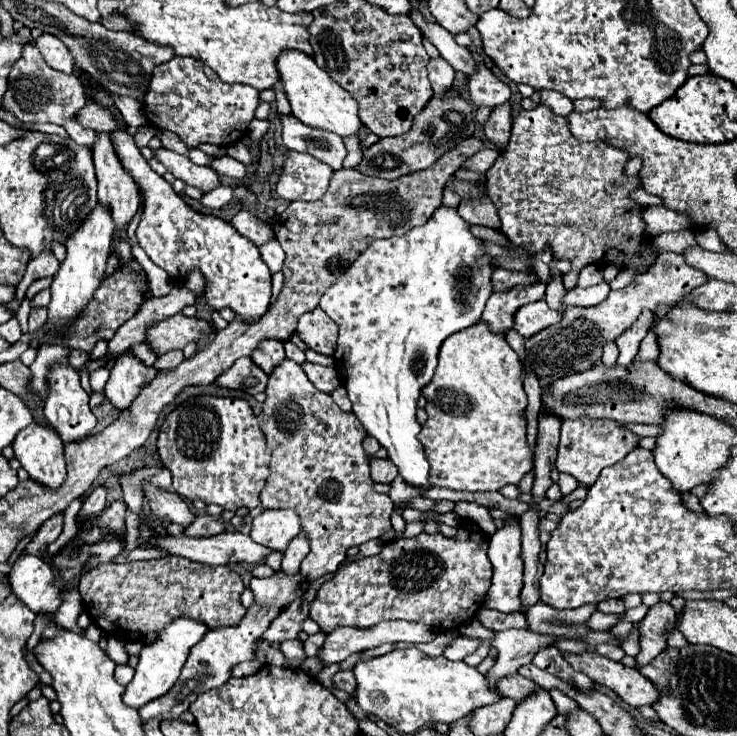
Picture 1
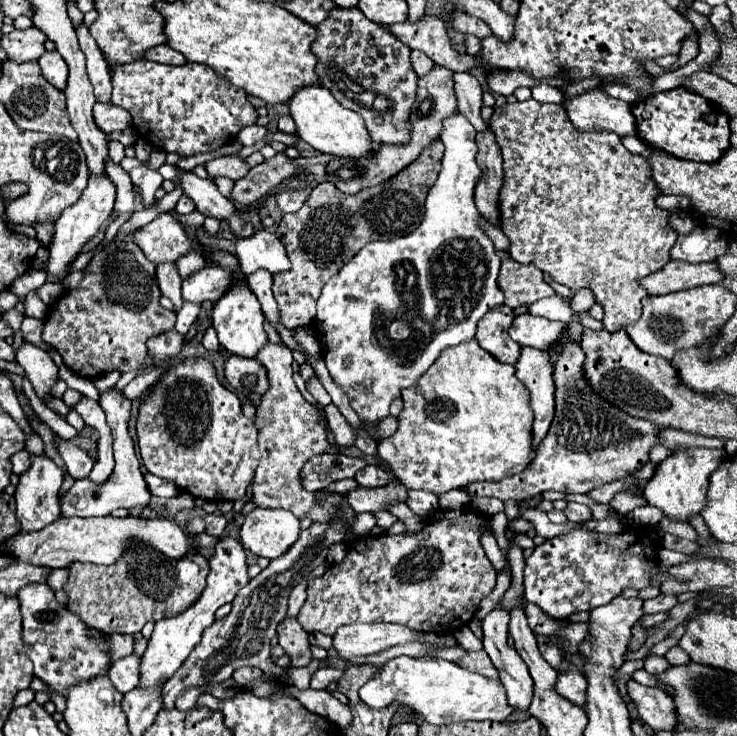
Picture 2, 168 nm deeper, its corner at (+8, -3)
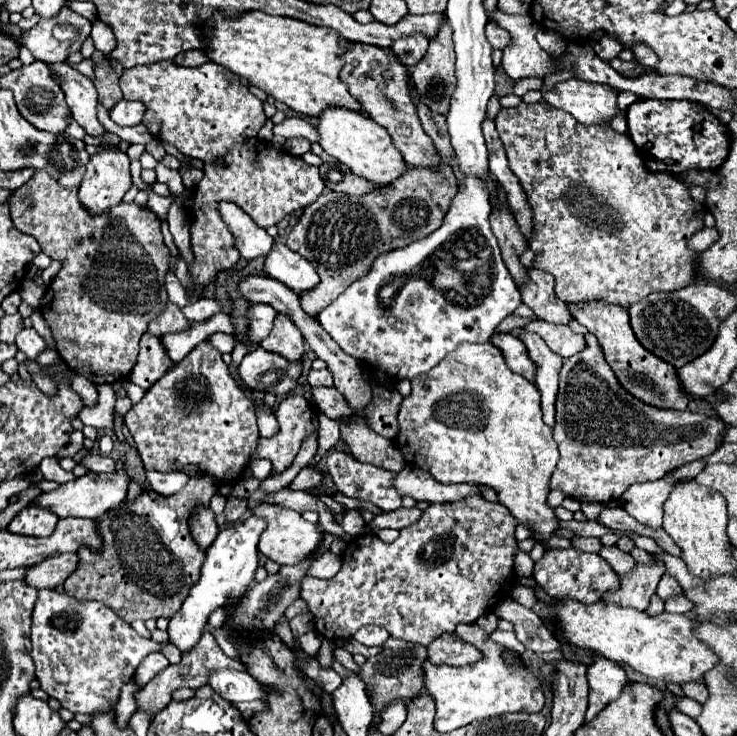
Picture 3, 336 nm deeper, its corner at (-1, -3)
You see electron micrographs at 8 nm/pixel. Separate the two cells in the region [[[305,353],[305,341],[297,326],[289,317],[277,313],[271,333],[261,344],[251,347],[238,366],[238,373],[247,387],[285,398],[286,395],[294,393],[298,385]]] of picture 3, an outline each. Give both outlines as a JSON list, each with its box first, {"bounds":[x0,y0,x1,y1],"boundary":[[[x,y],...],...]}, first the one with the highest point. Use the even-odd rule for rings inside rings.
[{"bounds":[259,313,305,364],"boundary":[[[277,313],[269,336],[259,344],[266,351],[277,353],[287,361],[298,364],[302,362],[305,351],[305,341],[297,326],[289,317]]]},{"bounds":[238,345,302,398],"boundary":[[[259,345],[251,347],[238,366],[240,378],[247,387],[283,398],[294,393],[301,371],[302,362],[293,364]]]}]

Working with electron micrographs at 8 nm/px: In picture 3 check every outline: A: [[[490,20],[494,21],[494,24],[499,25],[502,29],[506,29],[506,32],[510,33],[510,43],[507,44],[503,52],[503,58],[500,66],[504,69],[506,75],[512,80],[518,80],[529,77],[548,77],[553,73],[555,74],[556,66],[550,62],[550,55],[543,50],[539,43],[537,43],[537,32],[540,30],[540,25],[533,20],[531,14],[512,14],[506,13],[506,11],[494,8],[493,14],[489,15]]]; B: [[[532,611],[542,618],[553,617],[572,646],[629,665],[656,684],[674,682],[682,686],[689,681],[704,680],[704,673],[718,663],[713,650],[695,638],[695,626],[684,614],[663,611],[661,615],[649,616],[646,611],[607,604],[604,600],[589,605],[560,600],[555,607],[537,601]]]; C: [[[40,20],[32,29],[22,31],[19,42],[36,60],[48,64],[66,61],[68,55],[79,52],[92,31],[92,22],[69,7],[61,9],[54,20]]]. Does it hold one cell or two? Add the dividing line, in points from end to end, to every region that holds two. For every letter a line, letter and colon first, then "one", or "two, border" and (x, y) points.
A: one
B: one
C: one

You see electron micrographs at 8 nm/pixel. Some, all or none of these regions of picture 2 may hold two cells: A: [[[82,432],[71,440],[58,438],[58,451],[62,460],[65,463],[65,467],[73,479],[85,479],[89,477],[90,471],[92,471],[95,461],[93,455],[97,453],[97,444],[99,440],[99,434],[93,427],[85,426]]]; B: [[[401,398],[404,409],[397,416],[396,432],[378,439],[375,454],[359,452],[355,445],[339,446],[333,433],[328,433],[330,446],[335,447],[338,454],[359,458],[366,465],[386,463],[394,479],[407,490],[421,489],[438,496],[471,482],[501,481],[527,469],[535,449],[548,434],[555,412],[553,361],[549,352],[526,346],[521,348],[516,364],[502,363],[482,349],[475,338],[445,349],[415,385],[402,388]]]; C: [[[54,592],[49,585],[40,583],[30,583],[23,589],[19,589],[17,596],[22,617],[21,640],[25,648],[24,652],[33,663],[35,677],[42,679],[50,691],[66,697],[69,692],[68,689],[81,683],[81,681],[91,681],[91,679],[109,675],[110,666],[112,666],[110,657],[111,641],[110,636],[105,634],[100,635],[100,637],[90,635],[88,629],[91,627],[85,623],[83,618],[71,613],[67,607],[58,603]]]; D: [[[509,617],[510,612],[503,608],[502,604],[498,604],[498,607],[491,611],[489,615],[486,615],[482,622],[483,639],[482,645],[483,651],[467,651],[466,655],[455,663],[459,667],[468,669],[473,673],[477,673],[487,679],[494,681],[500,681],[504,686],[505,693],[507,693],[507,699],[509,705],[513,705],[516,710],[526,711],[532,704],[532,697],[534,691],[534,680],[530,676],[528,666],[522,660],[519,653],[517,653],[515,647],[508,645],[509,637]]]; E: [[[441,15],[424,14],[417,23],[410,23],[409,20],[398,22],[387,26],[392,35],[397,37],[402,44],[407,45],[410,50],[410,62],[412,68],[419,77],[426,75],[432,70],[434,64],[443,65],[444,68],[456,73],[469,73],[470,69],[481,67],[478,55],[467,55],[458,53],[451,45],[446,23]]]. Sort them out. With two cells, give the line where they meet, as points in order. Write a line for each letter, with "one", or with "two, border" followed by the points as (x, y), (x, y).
A: two, border (70, 441), (81, 448), (92, 455)
B: two, border (513, 365), (515, 376), (528, 391), (532, 412), (532, 448), (534, 450)
C: one
D: two, border (484, 650), (497, 671), (500, 680)
E: two, border (410, 50), (416, 49), (424, 52), (435, 63)

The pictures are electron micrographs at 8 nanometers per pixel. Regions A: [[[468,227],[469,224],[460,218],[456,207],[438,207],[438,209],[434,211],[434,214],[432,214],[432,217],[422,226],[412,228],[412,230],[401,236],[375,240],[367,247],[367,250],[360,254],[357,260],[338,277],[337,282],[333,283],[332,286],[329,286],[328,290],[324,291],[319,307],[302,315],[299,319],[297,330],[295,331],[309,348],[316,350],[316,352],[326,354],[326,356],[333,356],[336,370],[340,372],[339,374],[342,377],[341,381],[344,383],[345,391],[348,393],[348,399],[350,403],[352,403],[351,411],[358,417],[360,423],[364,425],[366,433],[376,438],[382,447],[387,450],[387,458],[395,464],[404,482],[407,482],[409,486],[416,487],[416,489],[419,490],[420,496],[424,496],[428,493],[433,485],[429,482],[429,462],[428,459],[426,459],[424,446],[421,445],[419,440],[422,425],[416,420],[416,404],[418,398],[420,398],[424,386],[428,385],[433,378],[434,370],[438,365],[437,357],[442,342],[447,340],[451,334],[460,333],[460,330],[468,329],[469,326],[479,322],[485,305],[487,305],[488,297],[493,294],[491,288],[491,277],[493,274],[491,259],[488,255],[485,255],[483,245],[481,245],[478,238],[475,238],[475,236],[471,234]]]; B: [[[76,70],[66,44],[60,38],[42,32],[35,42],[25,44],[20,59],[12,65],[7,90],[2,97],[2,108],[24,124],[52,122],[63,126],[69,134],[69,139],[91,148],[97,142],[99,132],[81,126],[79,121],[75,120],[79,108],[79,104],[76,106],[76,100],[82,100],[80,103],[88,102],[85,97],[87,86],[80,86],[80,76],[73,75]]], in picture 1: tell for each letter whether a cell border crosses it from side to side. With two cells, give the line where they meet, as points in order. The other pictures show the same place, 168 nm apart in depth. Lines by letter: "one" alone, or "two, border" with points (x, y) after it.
A: two, border (319, 306), (333, 321), (338, 330), (333, 355)
B: two, border (34, 42), (43, 59), (51, 67), (61, 72), (72, 74)

